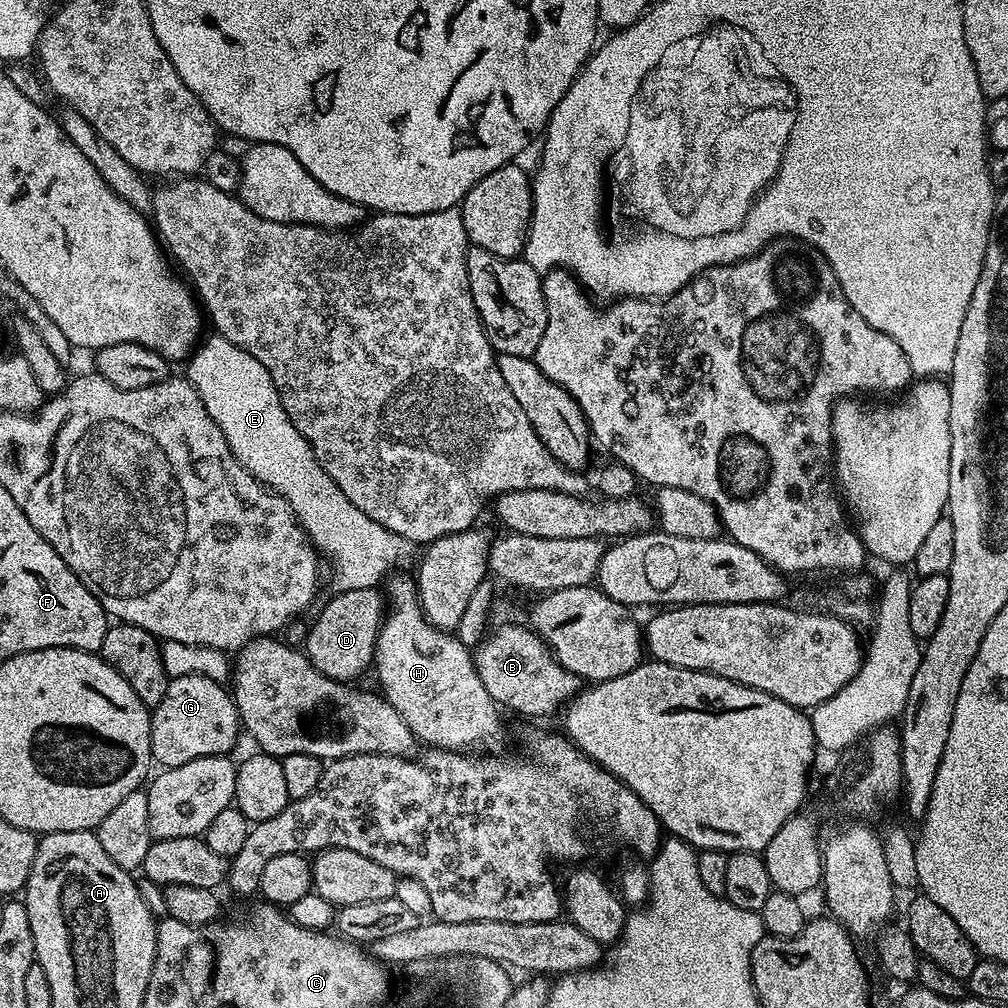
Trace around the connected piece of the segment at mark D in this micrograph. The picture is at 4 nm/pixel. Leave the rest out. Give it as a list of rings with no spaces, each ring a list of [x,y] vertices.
[[[379,587],[367,588],[366,590],[346,590],[345,592],[336,592],[324,604],[324,609],[316,616],[312,628],[307,629],[306,635],[302,641],[303,651],[308,660],[315,666],[319,672],[332,680],[341,682],[356,682],[356,679],[364,671],[371,669],[374,664],[376,654],[376,639],[380,633],[380,625],[384,623],[386,615],[386,596]]]

